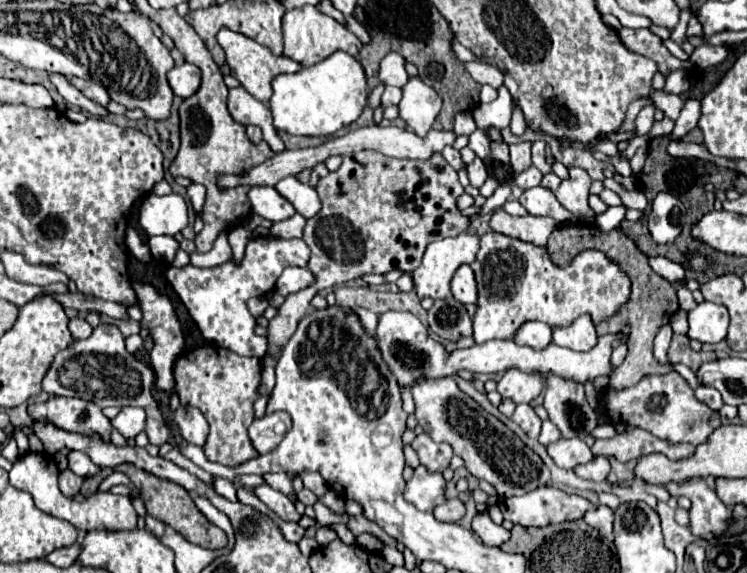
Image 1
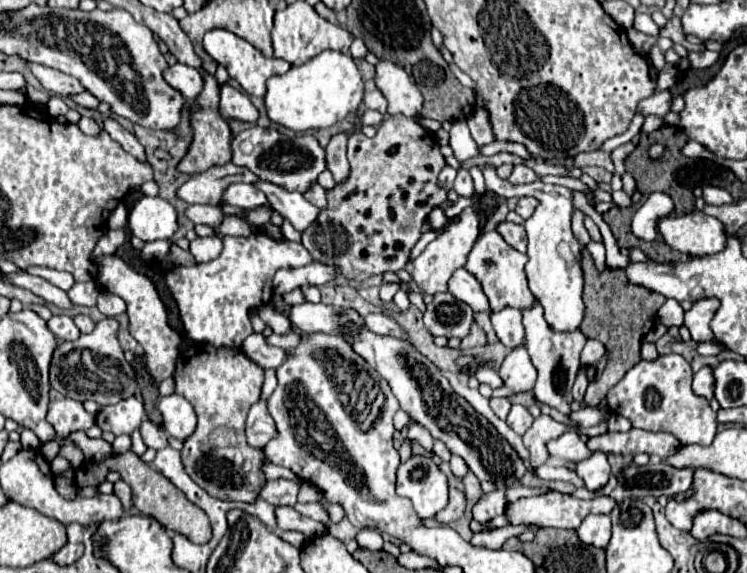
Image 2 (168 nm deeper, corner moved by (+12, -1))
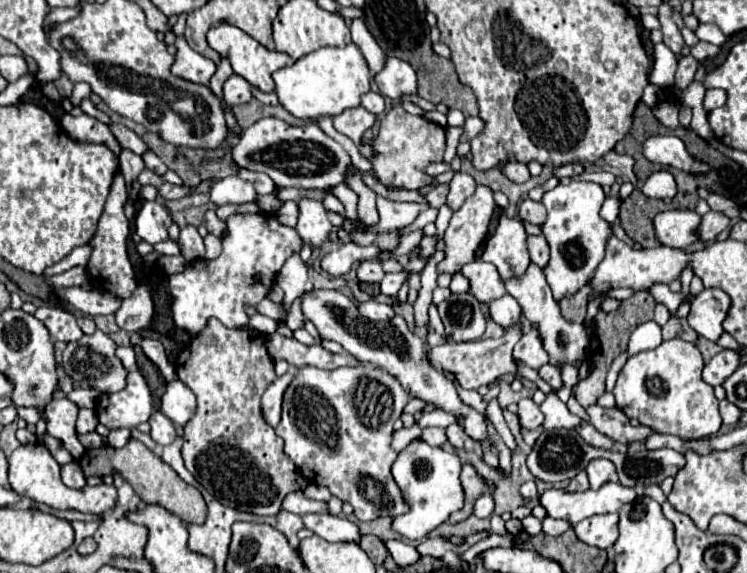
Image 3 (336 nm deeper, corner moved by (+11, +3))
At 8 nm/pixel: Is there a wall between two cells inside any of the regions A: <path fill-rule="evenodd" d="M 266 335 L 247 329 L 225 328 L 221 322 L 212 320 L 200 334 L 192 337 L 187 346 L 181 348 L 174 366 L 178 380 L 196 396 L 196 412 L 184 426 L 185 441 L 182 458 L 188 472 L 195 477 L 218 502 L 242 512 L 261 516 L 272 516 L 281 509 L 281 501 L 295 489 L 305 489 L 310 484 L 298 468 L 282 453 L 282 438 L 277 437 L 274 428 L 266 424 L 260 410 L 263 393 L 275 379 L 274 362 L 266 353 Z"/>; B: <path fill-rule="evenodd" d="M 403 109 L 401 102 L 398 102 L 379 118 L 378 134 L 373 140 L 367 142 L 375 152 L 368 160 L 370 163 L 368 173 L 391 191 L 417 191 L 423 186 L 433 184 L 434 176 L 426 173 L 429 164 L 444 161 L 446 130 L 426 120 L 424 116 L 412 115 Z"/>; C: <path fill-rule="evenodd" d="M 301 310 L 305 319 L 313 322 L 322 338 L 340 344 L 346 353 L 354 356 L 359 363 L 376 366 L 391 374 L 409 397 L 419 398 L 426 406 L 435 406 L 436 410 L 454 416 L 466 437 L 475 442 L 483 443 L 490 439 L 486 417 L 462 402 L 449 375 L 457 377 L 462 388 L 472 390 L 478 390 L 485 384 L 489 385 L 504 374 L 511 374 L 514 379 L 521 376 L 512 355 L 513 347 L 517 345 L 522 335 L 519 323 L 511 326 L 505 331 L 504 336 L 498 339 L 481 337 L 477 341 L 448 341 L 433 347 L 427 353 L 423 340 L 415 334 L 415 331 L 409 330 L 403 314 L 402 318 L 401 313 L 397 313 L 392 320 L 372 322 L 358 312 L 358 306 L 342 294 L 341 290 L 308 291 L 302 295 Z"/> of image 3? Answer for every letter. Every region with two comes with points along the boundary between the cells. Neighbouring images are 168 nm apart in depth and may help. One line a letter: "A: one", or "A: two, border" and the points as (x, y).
A: one
B: one
C: two, border (428, 353), (430, 361), (439, 370), (449, 374)

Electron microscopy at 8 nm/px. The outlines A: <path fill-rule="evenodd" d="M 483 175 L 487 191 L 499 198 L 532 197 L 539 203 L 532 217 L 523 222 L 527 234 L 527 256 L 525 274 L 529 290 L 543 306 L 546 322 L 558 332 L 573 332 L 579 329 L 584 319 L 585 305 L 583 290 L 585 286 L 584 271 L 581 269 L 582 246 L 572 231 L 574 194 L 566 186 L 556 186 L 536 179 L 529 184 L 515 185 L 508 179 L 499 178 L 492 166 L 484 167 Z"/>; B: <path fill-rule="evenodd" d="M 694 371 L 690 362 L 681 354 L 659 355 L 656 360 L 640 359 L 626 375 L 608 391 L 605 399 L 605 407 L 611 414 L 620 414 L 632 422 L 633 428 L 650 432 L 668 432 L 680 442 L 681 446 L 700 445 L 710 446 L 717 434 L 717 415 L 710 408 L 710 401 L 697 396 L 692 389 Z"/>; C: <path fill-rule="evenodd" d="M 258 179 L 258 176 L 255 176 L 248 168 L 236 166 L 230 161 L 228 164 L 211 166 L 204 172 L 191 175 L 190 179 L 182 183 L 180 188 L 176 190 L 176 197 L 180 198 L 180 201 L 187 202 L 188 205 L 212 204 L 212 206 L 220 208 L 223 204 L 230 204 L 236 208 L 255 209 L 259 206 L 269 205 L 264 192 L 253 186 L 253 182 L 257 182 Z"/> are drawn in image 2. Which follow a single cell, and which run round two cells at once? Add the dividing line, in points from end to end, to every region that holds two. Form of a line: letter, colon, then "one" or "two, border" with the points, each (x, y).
A: one
B: one
C: two, border (252, 183), (232, 183), (221, 194), (221, 200), (224, 203)

